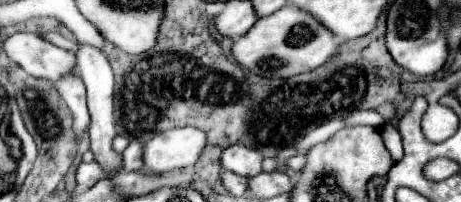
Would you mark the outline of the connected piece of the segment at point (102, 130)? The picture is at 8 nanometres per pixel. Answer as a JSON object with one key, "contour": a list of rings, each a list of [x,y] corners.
{"contour":[[[80,44],[80,48],[76,50],[76,64],[78,64],[78,72],[86,84],[88,90],[88,110],[90,110],[90,150],[94,152],[94,160],[104,166],[104,172],[108,172],[108,178],[112,178],[116,174],[116,170],[122,164],[122,158],[116,150],[112,150],[112,140],[116,136],[116,120],[114,120],[114,106],[112,106],[112,94],[114,94],[114,76],[112,76],[112,68],[110,62],[106,58],[106,54],[102,50],[96,50],[94,46],[88,44]]]}

